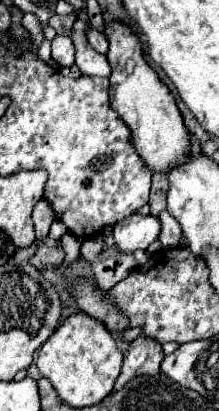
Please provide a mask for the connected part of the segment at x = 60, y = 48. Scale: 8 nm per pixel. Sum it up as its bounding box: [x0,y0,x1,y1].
[52,35,74,67]

